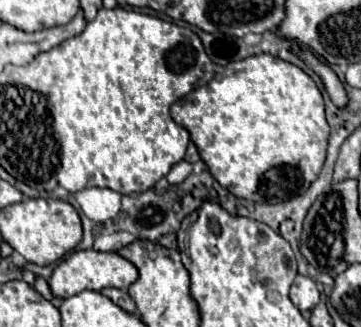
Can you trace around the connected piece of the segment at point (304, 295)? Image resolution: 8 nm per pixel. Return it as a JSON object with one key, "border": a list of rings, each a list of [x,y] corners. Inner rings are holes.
{"border":[[[297,275],[291,287],[291,301],[299,311],[313,309],[321,299],[317,283],[305,275]]]}

